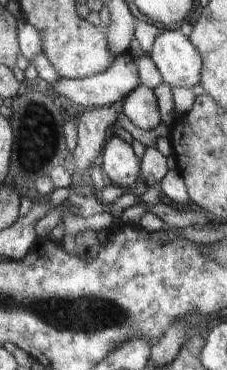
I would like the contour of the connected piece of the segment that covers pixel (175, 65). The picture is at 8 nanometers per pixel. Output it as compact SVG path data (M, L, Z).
M165 30L157 36L153 51L149 54L155 60L157 69L164 79L164 83L175 88L193 88L200 84L201 72L203 71L203 57L190 39L183 32L177 30Z

